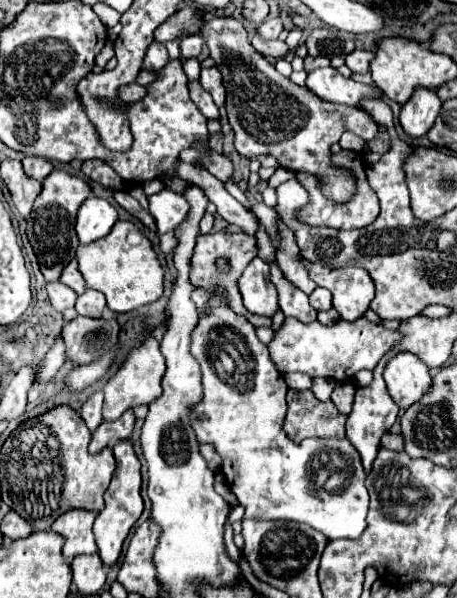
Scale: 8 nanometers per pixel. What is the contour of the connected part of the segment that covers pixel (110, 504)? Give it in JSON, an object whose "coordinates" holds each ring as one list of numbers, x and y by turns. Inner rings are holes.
{"coordinates":[[131,441,117,443,113,447,113,453,117,459,115,479,111,481,109,489,105,491,105,509,97,515,97,519,93,523,93,533,95,533,95,543,99,547,99,557,107,567,113,567,117,563,121,549,123,549,123,541,143,511,143,499,139,493,141,491,141,465,139,465,139,459,135,457]]}

